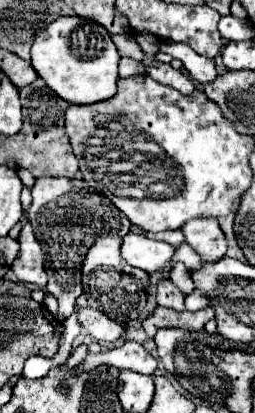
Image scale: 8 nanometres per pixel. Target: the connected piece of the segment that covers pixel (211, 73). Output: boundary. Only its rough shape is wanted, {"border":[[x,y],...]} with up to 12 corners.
{"border":[[168,42],[160,51],[182,60],[194,80],[206,84],[216,78],[214,61],[190,46]]}

